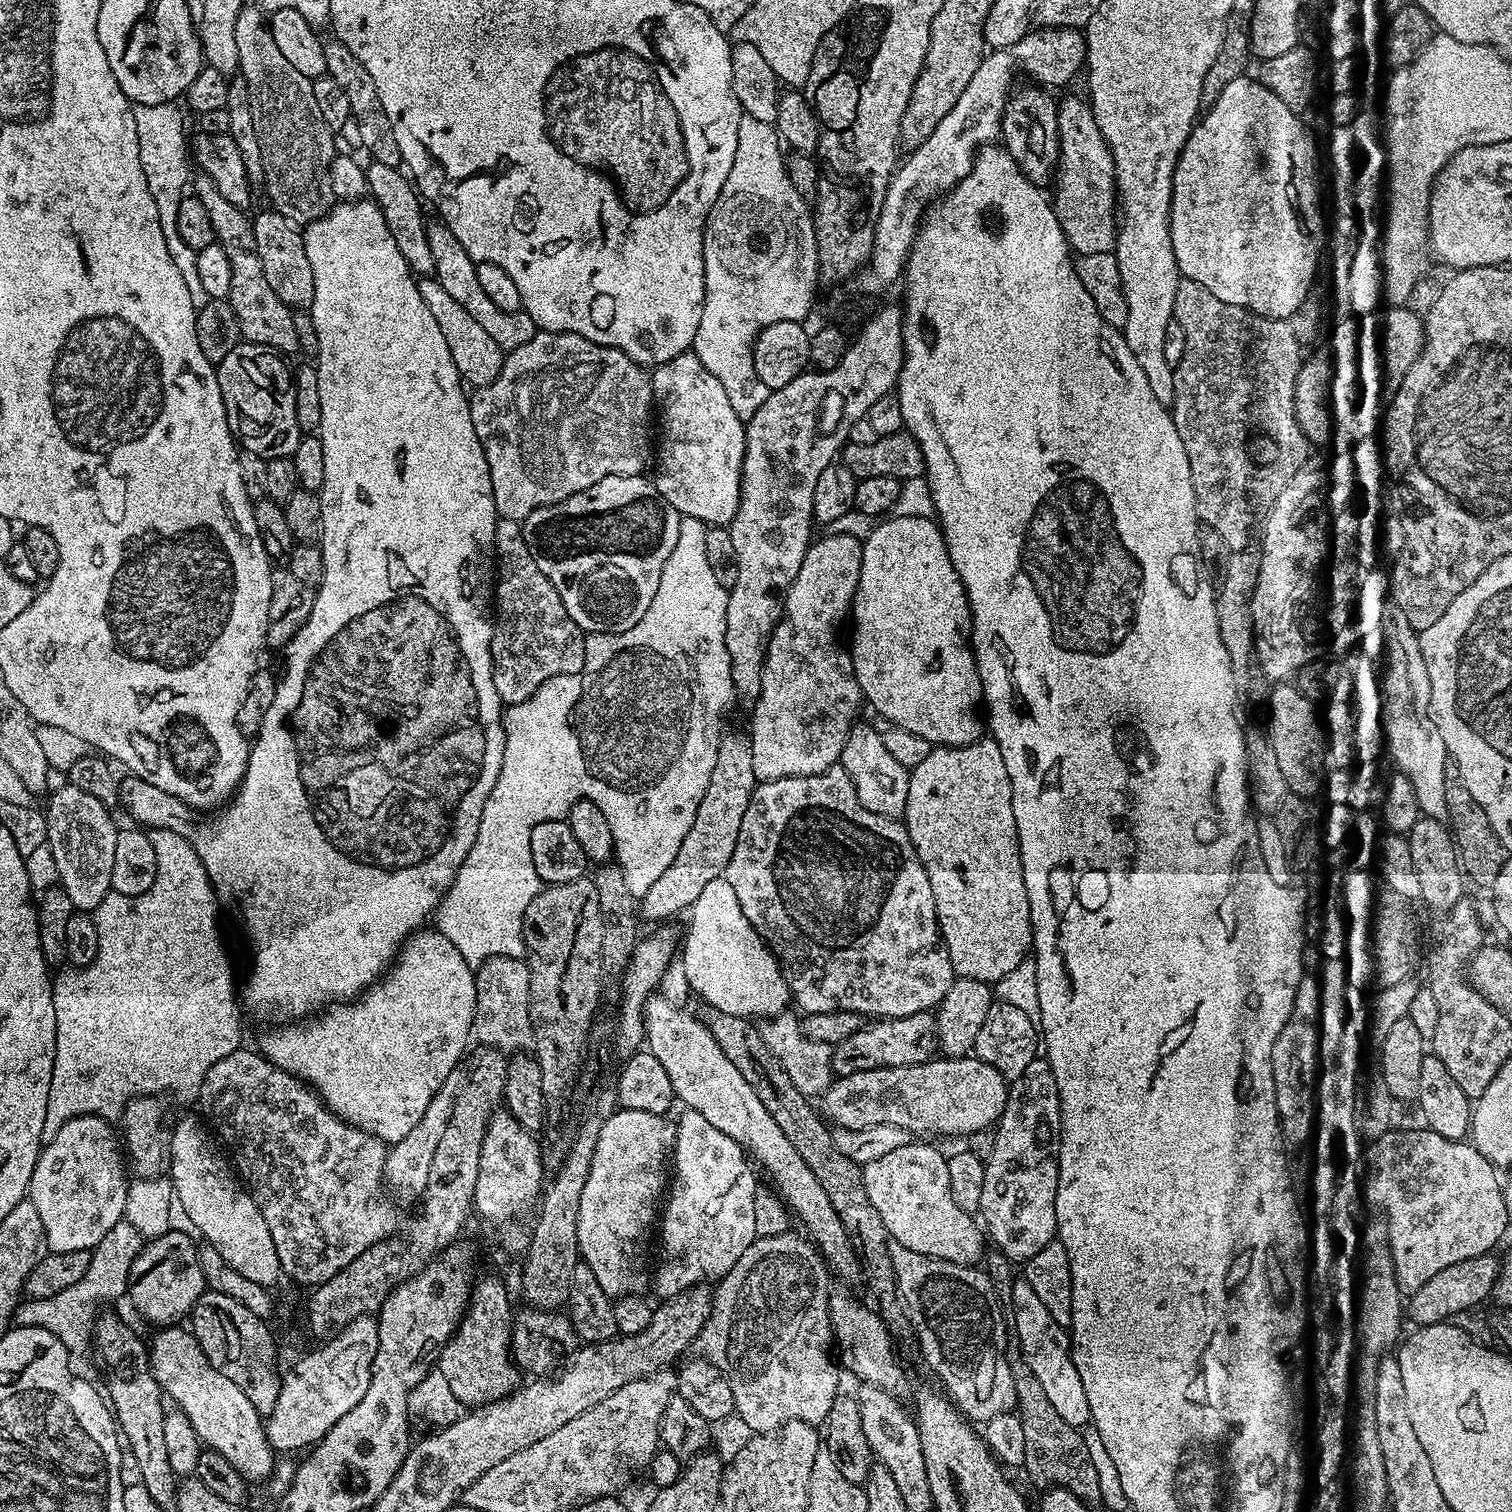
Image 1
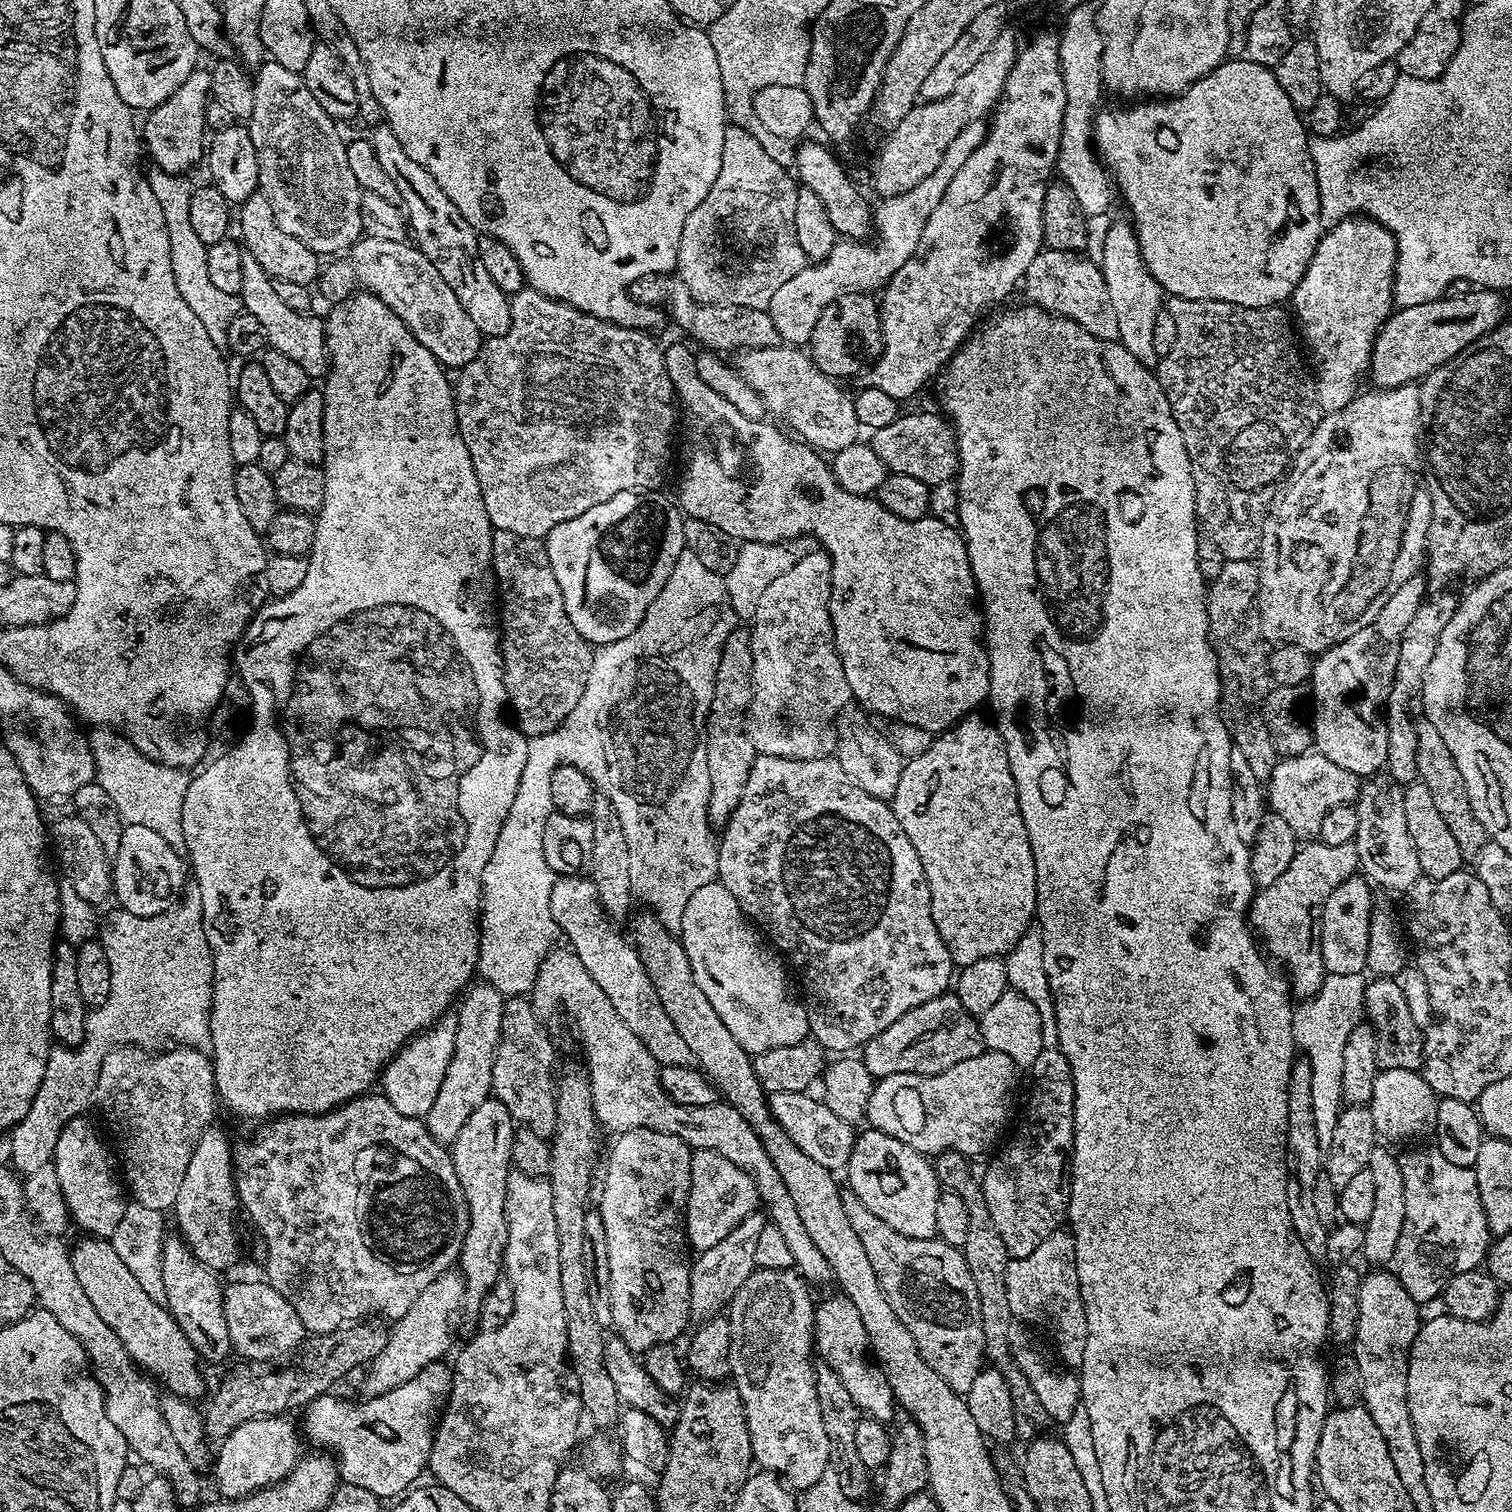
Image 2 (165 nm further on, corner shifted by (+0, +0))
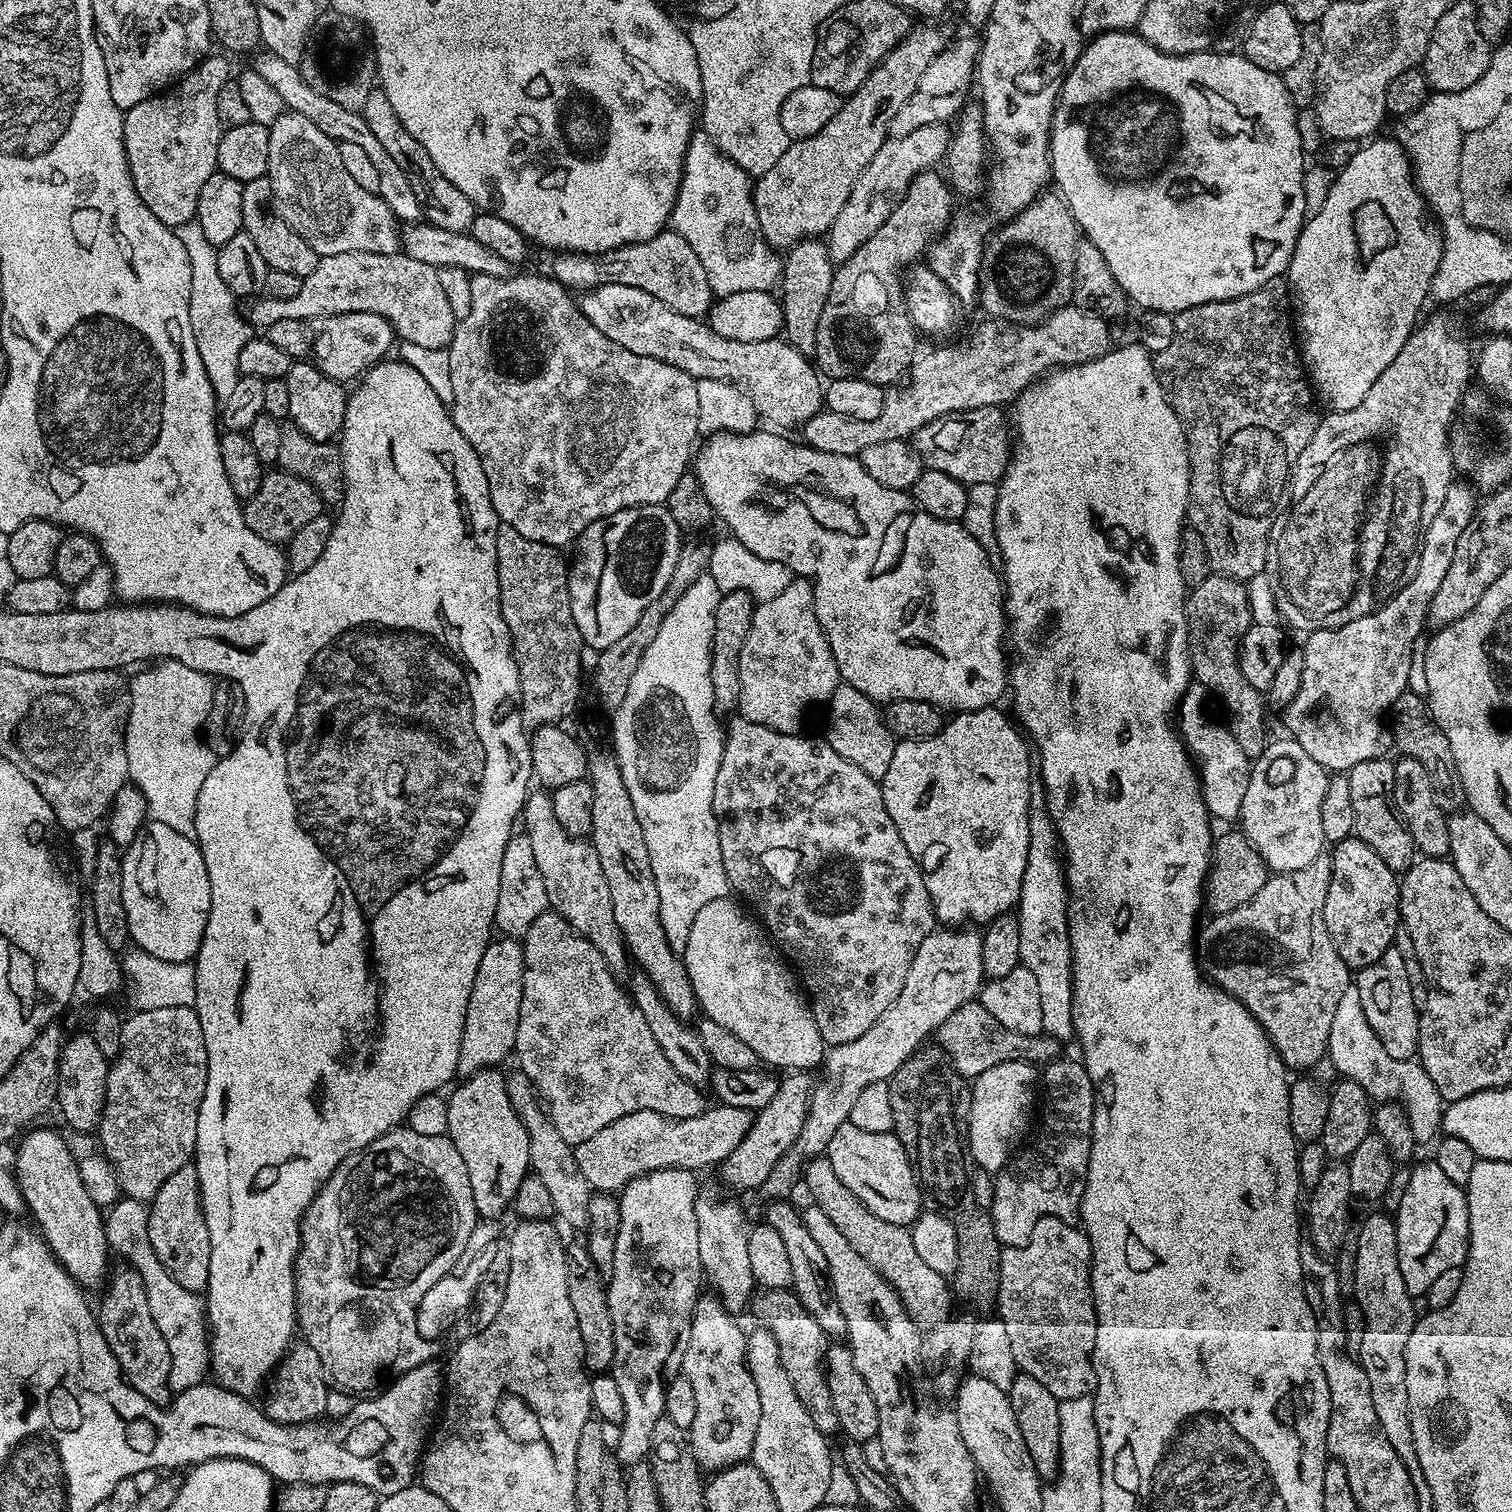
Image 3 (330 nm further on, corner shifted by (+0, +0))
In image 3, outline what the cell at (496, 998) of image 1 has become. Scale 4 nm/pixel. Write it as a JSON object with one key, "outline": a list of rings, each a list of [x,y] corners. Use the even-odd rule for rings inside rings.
{"outline":[[[513,1071],[513,1076],[507,1077],[508,1093],[514,1110],[522,1118],[522,1126],[526,1126],[526,1134],[530,1138],[530,1168],[538,1178],[546,1185],[546,1191],[554,1202],[554,1213],[561,1216],[572,1228],[587,1229],[588,1203],[594,1189],[588,1184],[586,1178],[578,1168],[573,1154],[573,1145],[567,1144],[554,1130],[554,1122],[542,1107],[532,1084],[524,1076],[523,1072]]]}

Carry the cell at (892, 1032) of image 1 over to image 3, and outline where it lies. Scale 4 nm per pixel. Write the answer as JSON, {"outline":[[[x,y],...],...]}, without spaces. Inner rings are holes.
{"outline":[[[979,1002],[963,1004],[958,1010],[954,1010],[954,1014],[950,1014],[950,1018],[946,1018],[946,1022],[936,1028],[934,1040],[940,1043],[941,1050],[952,1063],[949,1065],[961,1078],[975,1078],[990,1070],[990,1066],[1015,1060],[1026,1060],[1030,1064],[1043,1066],[1057,1059],[1062,1048],[1061,1041],[1052,1036],[1027,1036],[1014,1030],[1006,1030],[1006,1026],[1002,1026],[998,1018],[994,1018],[994,1014],[990,1014],[990,1010],[986,1010],[986,1006]]]}

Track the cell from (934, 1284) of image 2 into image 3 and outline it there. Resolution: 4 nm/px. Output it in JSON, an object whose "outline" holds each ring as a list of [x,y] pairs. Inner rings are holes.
{"outline":[[[827,1155],[813,1156],[805,1163],[802,1184],[812,1195],[811,1203],[818,1205],[822,1214],[838,1226],[842,1238],[846,1238],[846,1242],[850,1242],[850,1246],[854,1246],[854,1250],[858,1250],[858,1254],[862,1254],[862,1258],[866,1258],[866,1262],[870,1262],[870,1266],[874,1266],[874,1270],[890,1282],[892,1289],[900,1295],[906,1314],[910,1314],[915,1324],[940,1324],[953,1315],[954,1296],[949,1281],[922,1262],[911,1242],[911,1231],[903,1224],[891,1224],[878,1218],[878,1214],[850,1194],[850,1190],[846,1190],[846,1185],[834,1174]]]}

